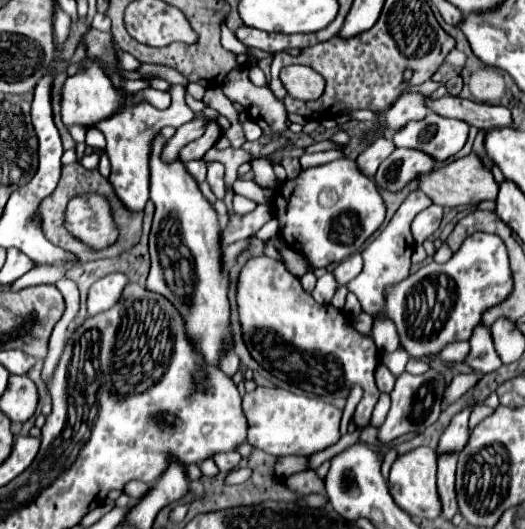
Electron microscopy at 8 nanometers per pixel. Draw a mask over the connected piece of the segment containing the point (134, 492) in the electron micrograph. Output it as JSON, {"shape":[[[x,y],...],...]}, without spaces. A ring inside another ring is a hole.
{"shape":[[[130,481],[130,483],[126,483],[124,493],[126,493],[130,499],[138,499],[140,495],[146,493],[146,489],[148,489],[146,483],[142,483],[142,481]]]}

